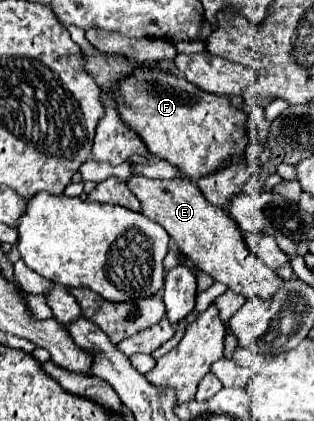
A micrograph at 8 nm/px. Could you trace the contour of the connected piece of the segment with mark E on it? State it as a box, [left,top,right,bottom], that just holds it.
[127,174,281,298]

